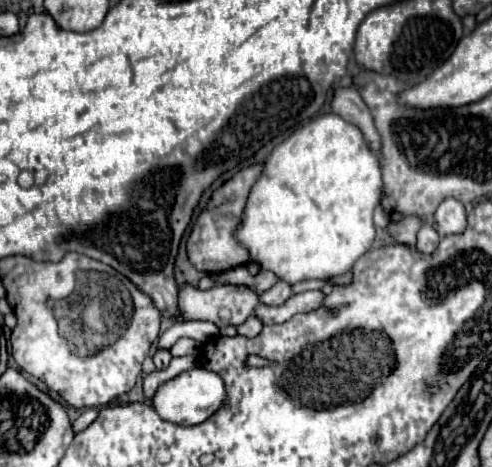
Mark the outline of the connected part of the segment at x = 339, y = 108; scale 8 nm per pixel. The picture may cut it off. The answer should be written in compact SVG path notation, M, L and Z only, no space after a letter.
M339 88L339 90L335 90L333 112L339 114L349 124L357 126L363 132L363 138L369 144L369 148L373 150L373 154L379 158L379 162L383 162L379 132L375 130L375 122L371 118L371 112L369 112L367 104L363 102L363 98L359 96L359 92L355 88Z

